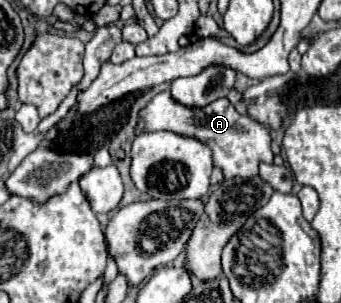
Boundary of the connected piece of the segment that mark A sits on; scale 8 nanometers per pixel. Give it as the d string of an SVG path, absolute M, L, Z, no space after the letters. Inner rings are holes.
M163 90L145 108L141 108L139 122L133 132L135 136L139 136L145 132L165 130L165 132L175 132L181 136L197 138L199 142L207 144L213 150L213 166L223 172L225 180L231 180L231 178L251 178L257 174L261 162L265 164L273 162L273 152L269 148L269 134L255 132L255 130L265 130L265 128L261 126L249 128L249 124L253 124L253 120L245 114L239 114L227 98L219 98L203 108L191 108L191 106L183 106L177 100L173 100L169 90ZM253 142L257 144L257 154L251 160L249 148L253 146Z

